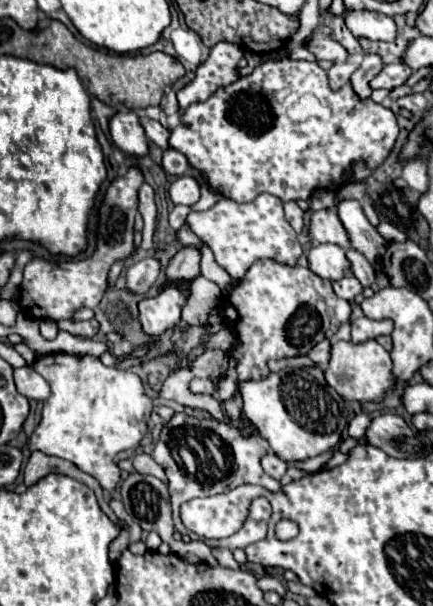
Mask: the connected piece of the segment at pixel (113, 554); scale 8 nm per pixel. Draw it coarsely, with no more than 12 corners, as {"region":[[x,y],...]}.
{"region":[[120,529],[120,535],[110,543],[110,559],[118,561],[128,541],[128,531]]}

